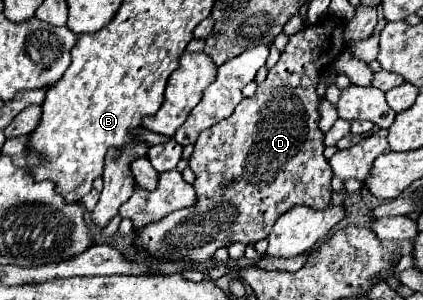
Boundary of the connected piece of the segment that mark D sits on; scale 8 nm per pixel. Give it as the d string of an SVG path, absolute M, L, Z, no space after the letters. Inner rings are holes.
M325 16L325 18L323 18L321 22L317 22L315 26L303 28L303 32L297 32L297 34L289 36L289 42L287 42L287 46L285 46L285 50L283 50L279 62L277 62L273 68L269 68L269 74L267 74L265 82L261 82L261 84L257 86L257 94L255 94L253 98L243 98L243 100L239 102L239 106L235 108L235 112L233 112L227 120L223 120L223 122L219 122L217 126L211 126L211 128L203 130L203 134L199 134L197 142L195 142L195 152L193 152L193 156L191 156L191 160L189 160L189 168L191 168L191 170L195 172L195 176L197 176L197 180L195 180L195 184L193 184L193 188L197 190L197 202L195 202L193 206L189 206L189 208L181 208L181 210L177 210L177 212L171 212L169 216L165 216L163 220L159 220L159 222L155 222L155 224L151 224L151 226L141 228L141 230L139 230L137 244L143 246L143 248L145 248L151 256L155 256L157 260L175 260L175 262L187 262L187 260L191 260L191 262L205 262L205 260L213 258L213 254L215 254L217 248L229 246L231 242L241 240L243 244L255 244L257 240L267 238L269 232L271 232L271 228L273 228L273 224L275 224L275 220L277 220L281 214L285 214L289 208L297 206L297 204L301 204L301 206L311 206L311 208L317 208L317 210L329 206L329 204L331 204L331 176L333 176L333 172L331 172L329 162L327 162L325 156L323 156L323 150L325 150L325 146L323 146L323 132L319 130L319 102L321 102L321 96L317 94L317 84L319 84L319 74L321 74L323 70L327 70L327 68L335 62L335 58L345 50L345 46L347 46L347 42L345 42L345 20L343 20L343 18L337 18L337 16ZM225 180L233 180L233 186L231 186L229 190L223 190L223 188L221 188L221 182L225 182Z

